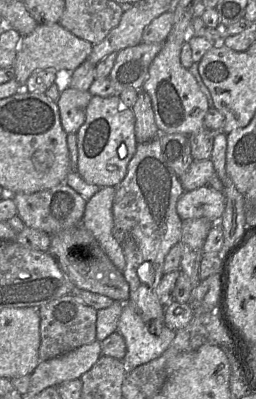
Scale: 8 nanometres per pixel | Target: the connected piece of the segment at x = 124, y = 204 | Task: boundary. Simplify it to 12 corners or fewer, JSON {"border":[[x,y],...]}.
{"border":[[159,136],[114,188],[113,235],[134,306],[165,325],[157,288],[181,240],[185,190]]}

